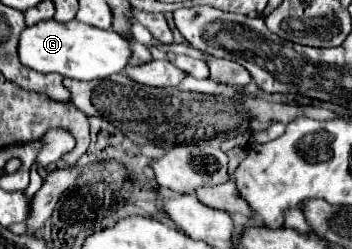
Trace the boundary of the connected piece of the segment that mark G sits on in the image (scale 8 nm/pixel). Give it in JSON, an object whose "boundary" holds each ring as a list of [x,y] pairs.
{"boundary":[[[55,19],[39,21],[31,27],[25,27],[19,37],[19,61],[21,65],[39,71],[39,73],[59,73],[77,81],[95,81],[107,79],[111,73],[121,73],[129,63],[129,45],[127,41],[109,31],[83,25],[77,19],[69,23],[57,23]]]}

